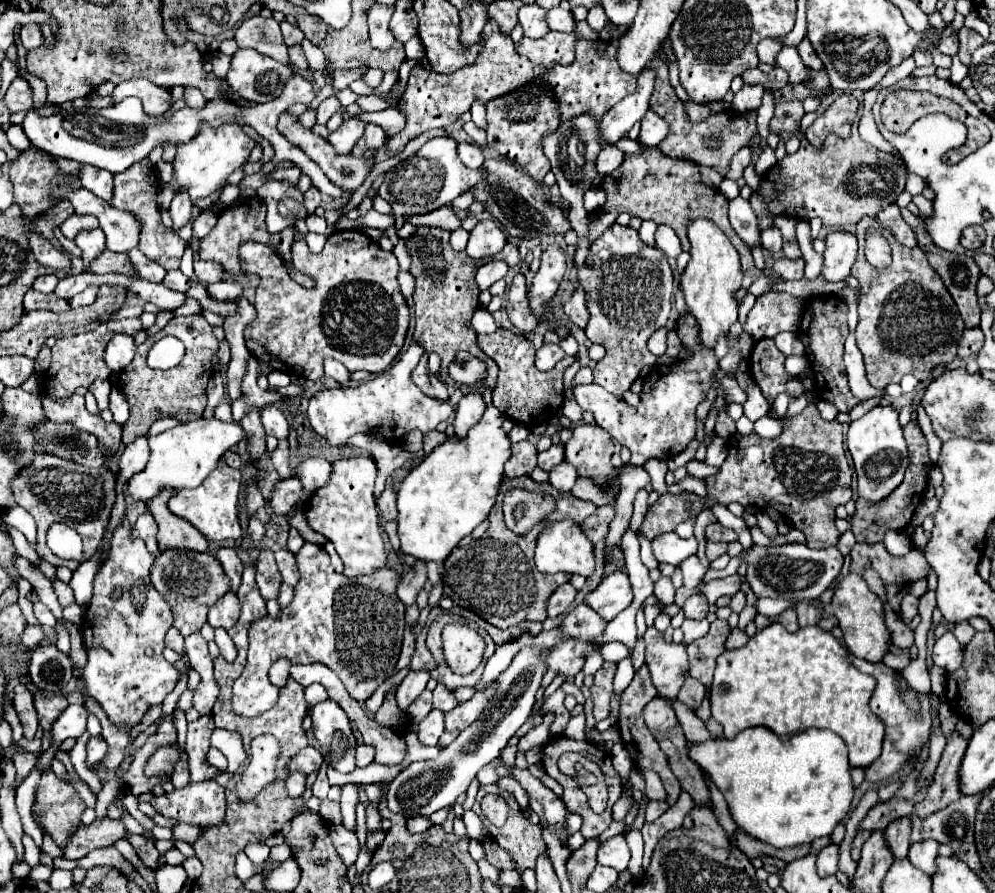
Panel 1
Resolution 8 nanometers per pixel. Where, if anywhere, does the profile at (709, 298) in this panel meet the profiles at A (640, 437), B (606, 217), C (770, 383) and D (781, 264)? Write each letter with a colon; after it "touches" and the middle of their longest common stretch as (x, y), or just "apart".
A: touches (705, 349)
B: touches (723, 232)
C: apart
D: apart

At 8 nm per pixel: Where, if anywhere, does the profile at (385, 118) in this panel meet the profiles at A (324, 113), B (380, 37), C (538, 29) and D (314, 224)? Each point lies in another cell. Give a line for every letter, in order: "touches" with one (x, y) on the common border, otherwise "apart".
A: apart
B: apart
C: apart
D: apart

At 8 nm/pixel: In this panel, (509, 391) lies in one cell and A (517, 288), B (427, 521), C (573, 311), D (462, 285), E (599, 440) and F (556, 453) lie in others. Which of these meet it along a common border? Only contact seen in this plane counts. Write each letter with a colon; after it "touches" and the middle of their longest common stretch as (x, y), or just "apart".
A: touches (520, 333)
B: touches (496, 407)
C: apart
D: touches (491, 358)
E: apart
F: apart

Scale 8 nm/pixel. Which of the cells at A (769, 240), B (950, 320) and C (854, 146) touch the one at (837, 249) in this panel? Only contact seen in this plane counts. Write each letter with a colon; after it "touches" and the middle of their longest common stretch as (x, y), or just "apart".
A: apart
B: touches (856, 252)
C: touches (843, 230)

